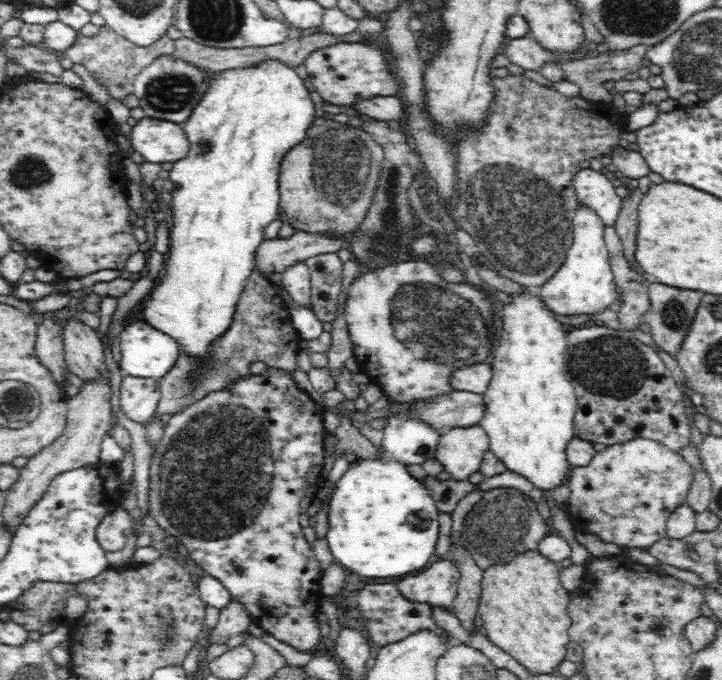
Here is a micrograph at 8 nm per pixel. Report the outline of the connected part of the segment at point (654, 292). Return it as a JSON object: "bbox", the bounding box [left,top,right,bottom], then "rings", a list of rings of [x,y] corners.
{"bbox":[642,281,702,358],"rings":[[[650,281],[647,295],[649,307],[642,316],[643,325],[659,348],[676,358],[683,346],[683,339],[686,338],[691,323],[694,322],[702,294],[698,294],[696,290],[678,290],[678,288],[670,288]]]}

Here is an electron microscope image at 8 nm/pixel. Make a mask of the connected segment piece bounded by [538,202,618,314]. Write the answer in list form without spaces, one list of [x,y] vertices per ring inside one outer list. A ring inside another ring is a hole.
[[[577,202],[577,208],[571,219],[573,241],[566,251],[562,266],[551,276],[548,282],[538,286],[542,297],[554,312],[560,314],[580,314],[582,312],[600,312],[608,305],[615,304],[618,288],[609,263],[610,255],[605,243],[605,225],[598,214],[586,205]]]

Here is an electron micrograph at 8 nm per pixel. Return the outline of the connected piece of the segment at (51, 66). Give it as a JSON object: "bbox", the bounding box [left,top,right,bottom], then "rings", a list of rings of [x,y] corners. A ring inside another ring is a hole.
{"bbox":[6,45,65,76],"rings":[[[28,45],[27,47],[14,48],[8,46],[6,56],[10,61],[18,61],[26,71],[36,74],[48,73],[52,76],[60,76],[65,71],[62,62],[56,53],[47,52],[42,48]]]}

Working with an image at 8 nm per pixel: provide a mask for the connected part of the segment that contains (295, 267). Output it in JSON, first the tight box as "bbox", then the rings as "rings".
{"bbox":[282,261,312,309],"rings":[[[306,261],[292,263],[282,272],[282,278],[288,296],[298,305],[312,309],[311,284]]]}

